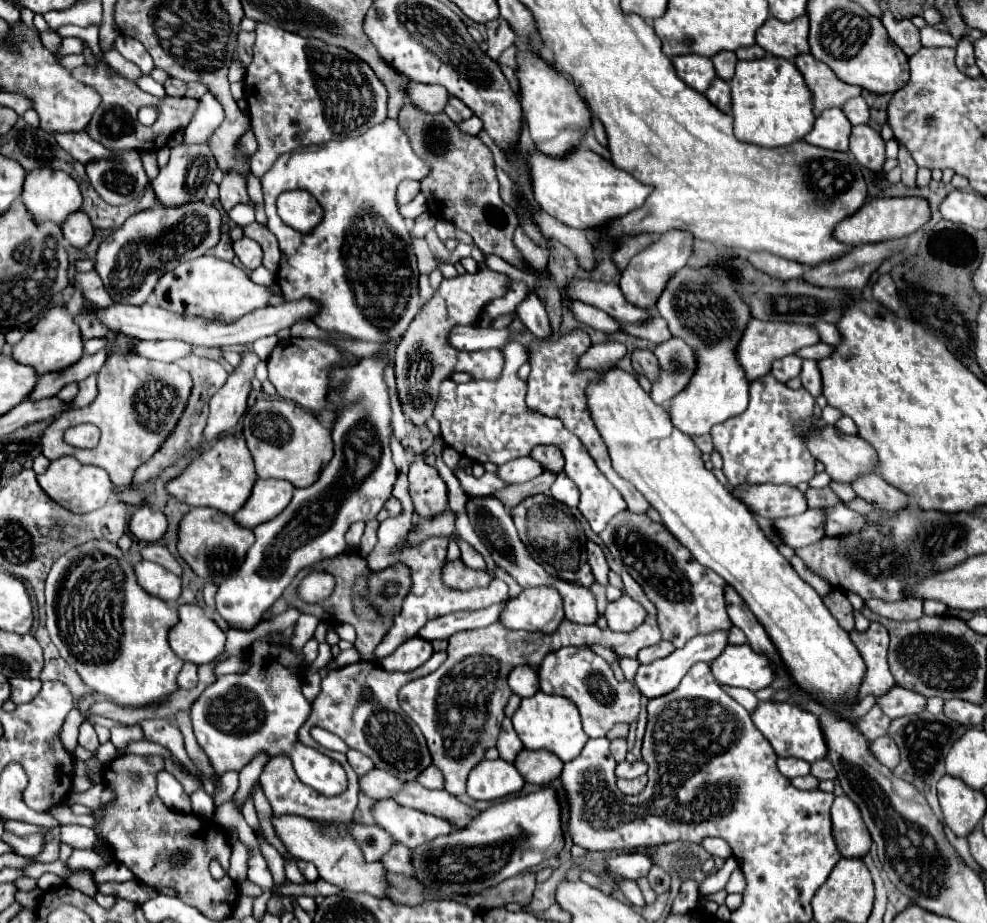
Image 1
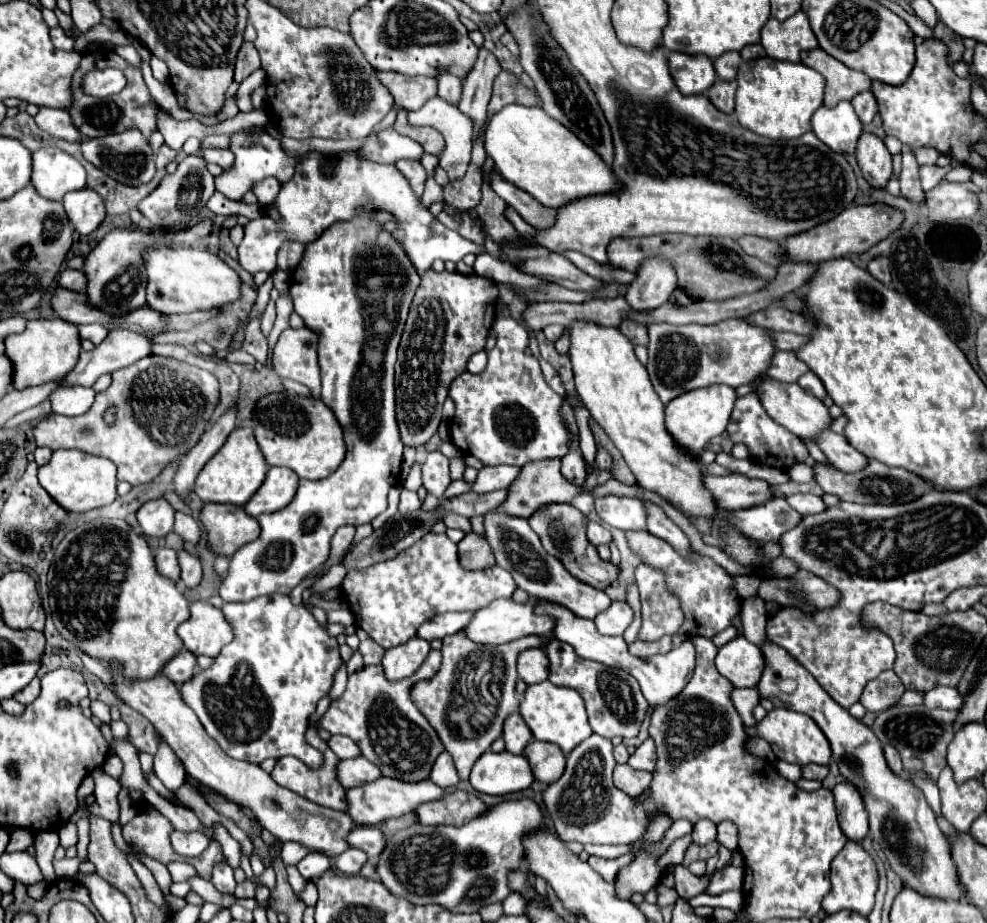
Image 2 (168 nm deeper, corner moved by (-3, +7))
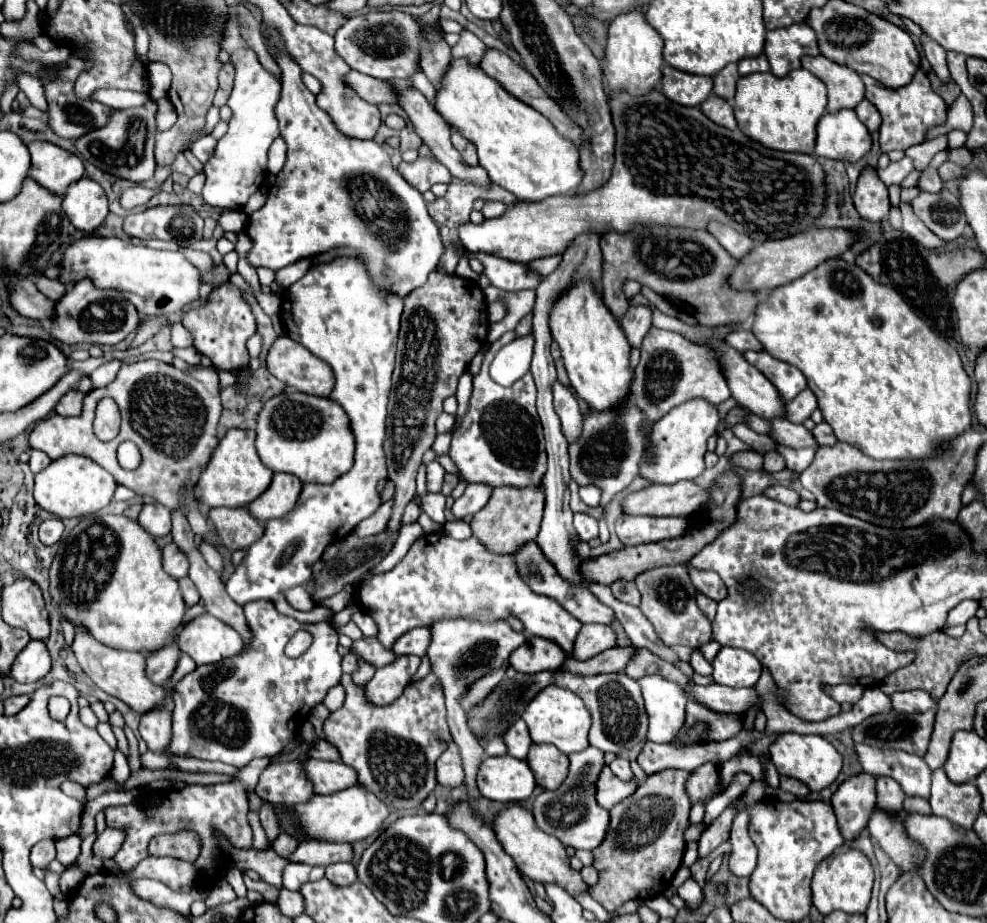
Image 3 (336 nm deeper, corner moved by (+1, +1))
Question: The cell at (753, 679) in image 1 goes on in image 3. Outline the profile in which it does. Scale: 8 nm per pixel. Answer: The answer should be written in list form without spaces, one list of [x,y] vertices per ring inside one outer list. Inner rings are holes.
[[[722,647],[712,667],[714,683],[726,687],[754,687],[762,673],[762,665],[752,653],[736,647]]]

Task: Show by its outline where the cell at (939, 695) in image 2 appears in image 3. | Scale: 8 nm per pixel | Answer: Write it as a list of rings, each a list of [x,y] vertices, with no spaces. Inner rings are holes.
[[[904,691],[904,693],[894,693],[892,697],[892,709],[898,713],[922,713],[936,705],[930,693],[926,691]]]

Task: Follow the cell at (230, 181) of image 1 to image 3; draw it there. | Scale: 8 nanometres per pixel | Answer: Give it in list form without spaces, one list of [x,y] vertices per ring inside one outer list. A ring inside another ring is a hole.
[[[202,137],[198,139],[196,143],[192,143],[190,151],[194,153],[194,157],[200,161],[200,163],[206,163],[210,159],[210,155],[214,153],[214,147],[216,147],[216,139],[214,137]]]

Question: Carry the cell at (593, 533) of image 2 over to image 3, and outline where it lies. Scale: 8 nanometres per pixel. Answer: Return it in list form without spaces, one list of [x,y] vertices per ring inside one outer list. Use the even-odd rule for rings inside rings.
[[[574,513],[574,527],[580,541],[590,541],[598,537],[598,521],[586,513]]]

